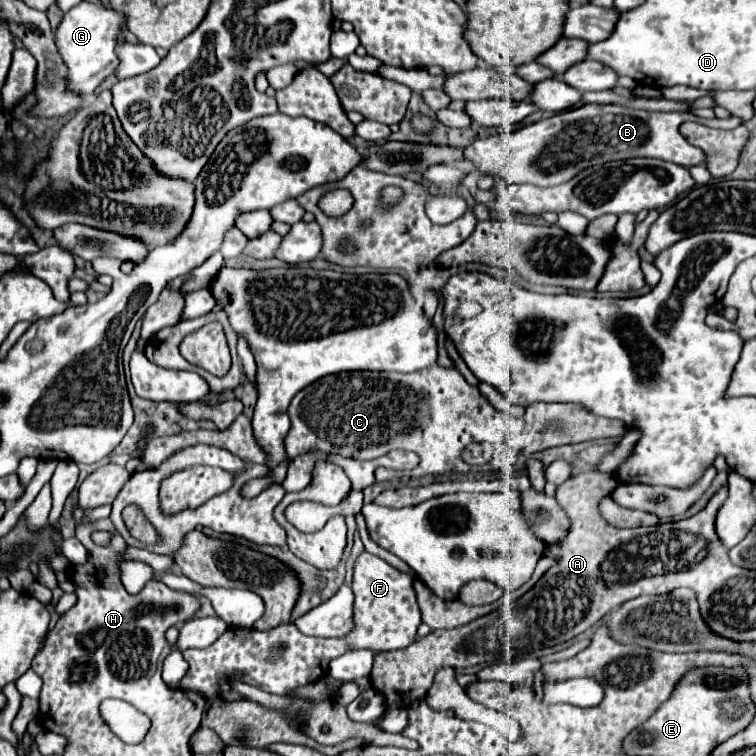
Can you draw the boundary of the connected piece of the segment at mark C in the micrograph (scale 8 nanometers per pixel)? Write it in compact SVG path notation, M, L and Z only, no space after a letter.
M431 365L415 373L345 371L345 373L321 377L293 397L289 405L289 417L291 417L291 427L293 427L289 435L285 437L289 459L297 457L299 453L305 453L307 449L341 453L343 457L353 457L353 459L363 459L363 461L381 457L393 449L415 451L419 455L421 461L413 471L387 469L385 473L385 469L379 467L375 471L377 481L391 481L395 477L405 477L405 475L421 477L421 475L439 475L439 473L449 473L449 471L467 471L469 465L461 457L467 445L471 443L497 445L497 443L503 443L505 437L509 437L511 433L517 433L523 427L523 419L515 419L495 409L479 393L477 387L471 387L461 377L457 369L445 369L441 365Z

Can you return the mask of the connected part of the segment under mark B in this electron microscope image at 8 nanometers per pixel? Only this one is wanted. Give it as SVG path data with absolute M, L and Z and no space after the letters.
M581 105L579 109L563 111L549 119L521 127L513 133L499 133L487 139L477 139L467 147L465 157L473 161L481 173L499 175L509 183L531 183L537 187L559 185L575 177L585 167L631 157L655 157L683 167L693 167L705 161L705 153L701 149L693 149L681 137L679 125L683 121L697 121L717 129L735 129L743 123L737 115L727 119L701 119L691 113L635 111L619 105Z

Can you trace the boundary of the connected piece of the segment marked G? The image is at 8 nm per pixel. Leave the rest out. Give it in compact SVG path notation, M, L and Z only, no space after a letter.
M87 1L77 3L63 15L61 23L55 29L55 43L59 55L67 65L67 91L79 93L81 97L91 97L93 91L103 83L103 79L113 73L113 69L117 67L115 41L121 37L123 25L125 19L121 13Z

